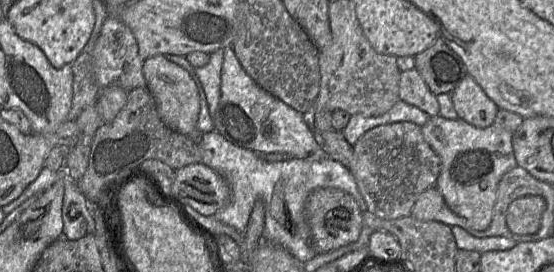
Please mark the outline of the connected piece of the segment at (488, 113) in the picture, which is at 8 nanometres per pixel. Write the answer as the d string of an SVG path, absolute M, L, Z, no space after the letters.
M470 75L450 95L458 118L480 129L495 122L499 108Z

